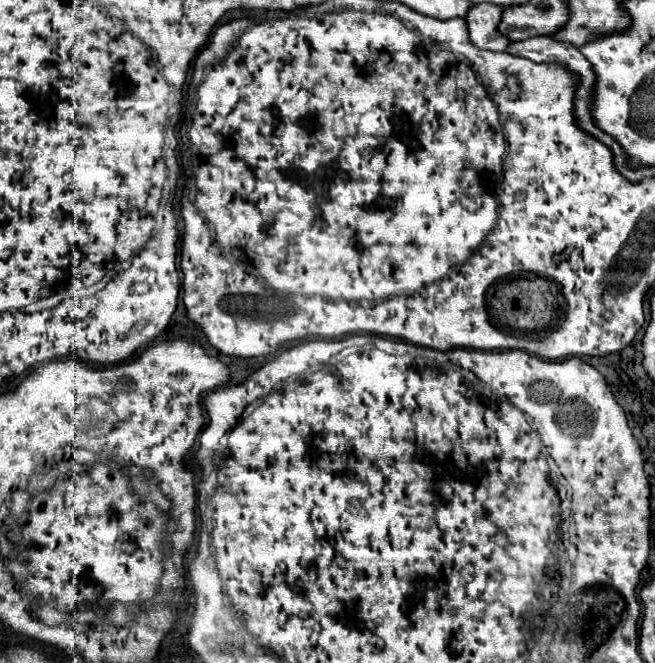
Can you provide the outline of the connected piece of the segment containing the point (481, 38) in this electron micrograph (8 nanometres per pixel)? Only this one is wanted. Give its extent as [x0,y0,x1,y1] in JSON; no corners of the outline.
[467,4,511,52]

